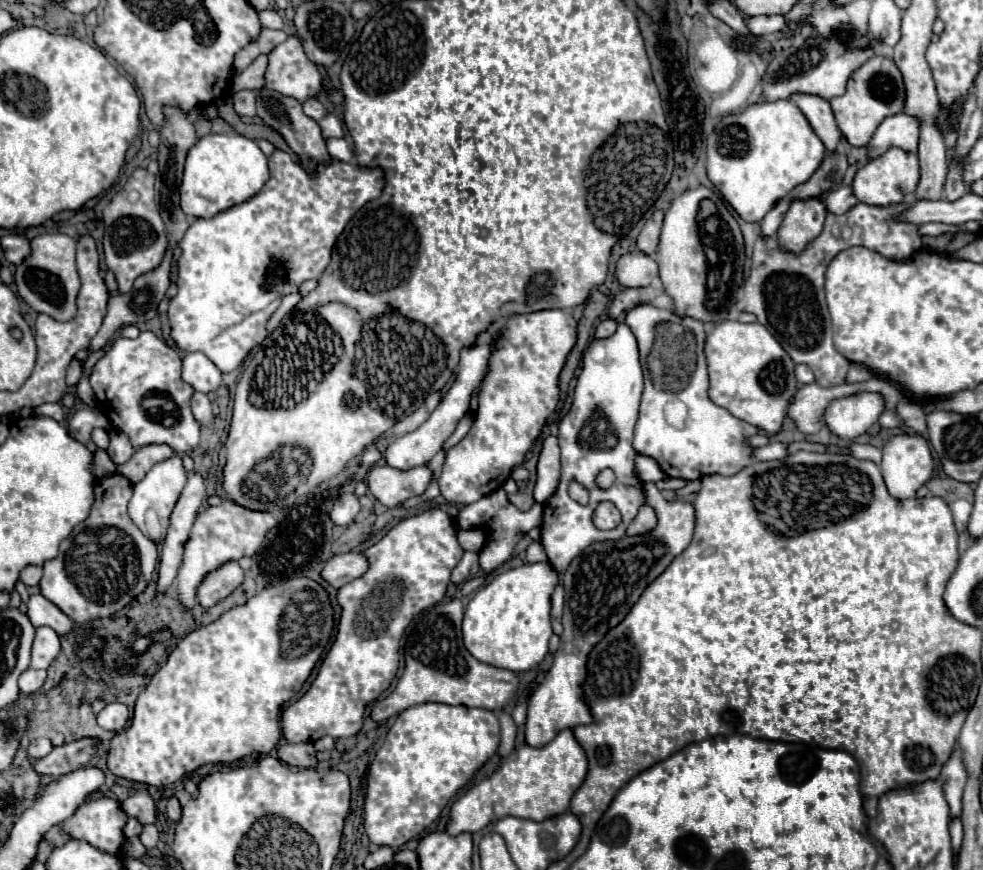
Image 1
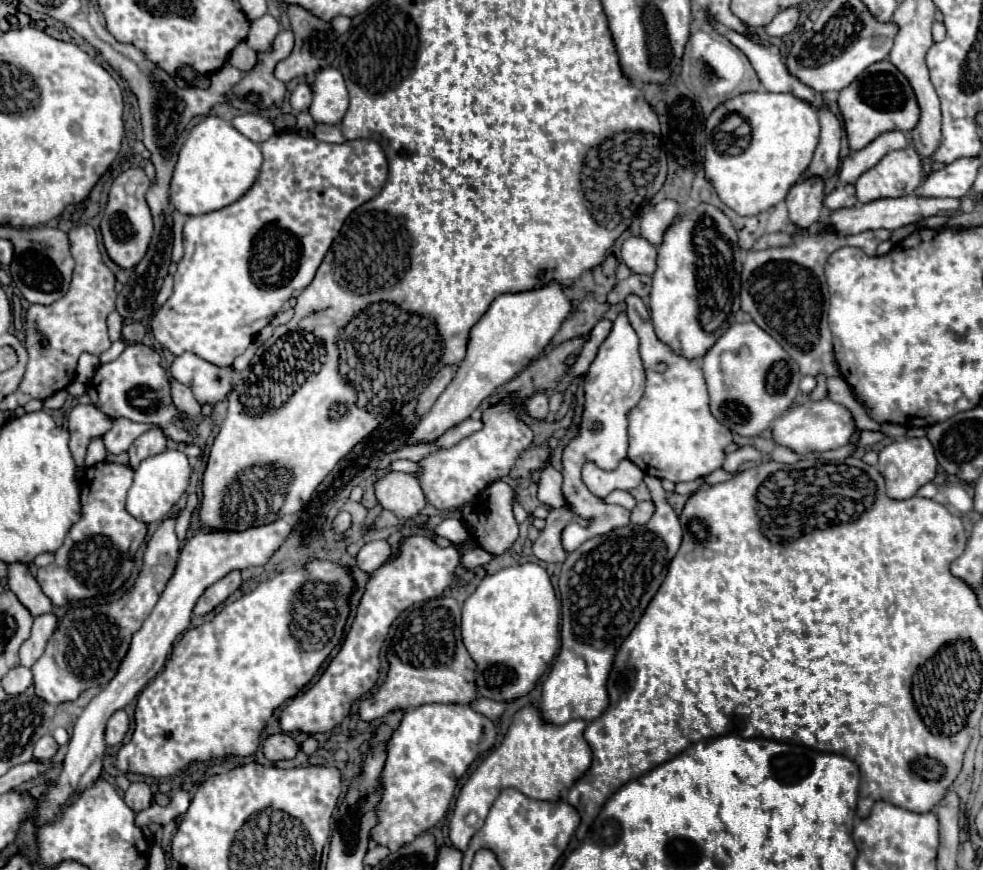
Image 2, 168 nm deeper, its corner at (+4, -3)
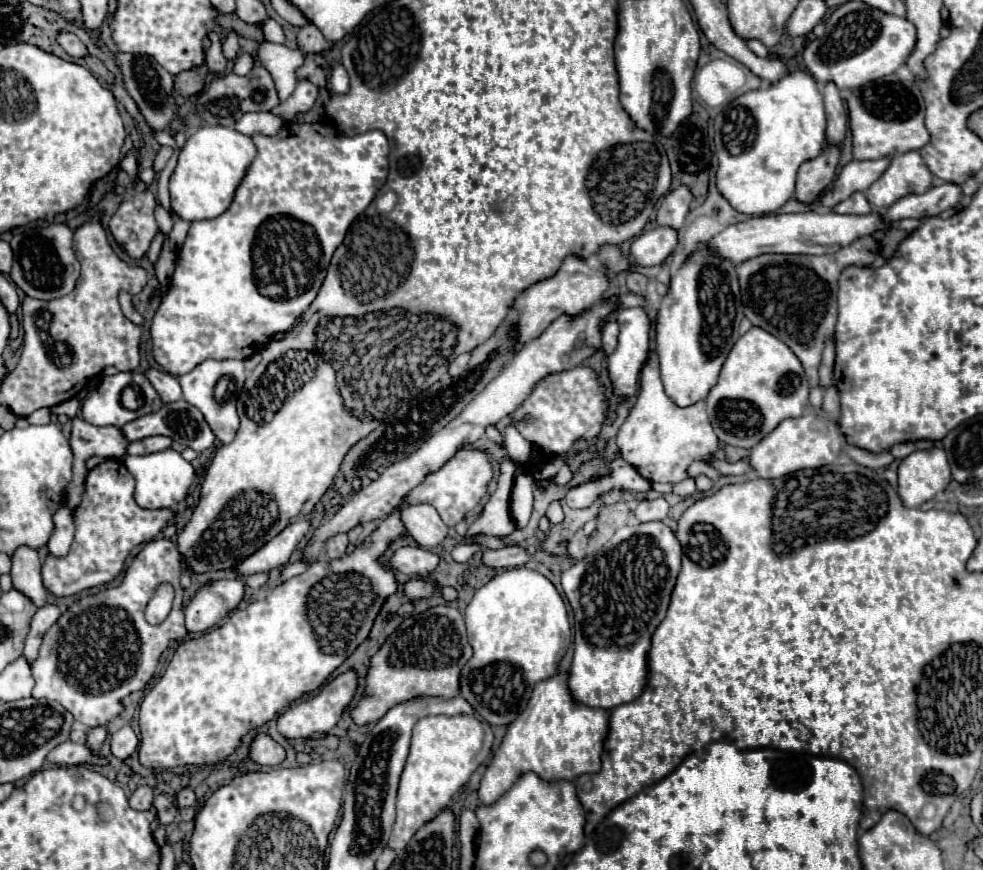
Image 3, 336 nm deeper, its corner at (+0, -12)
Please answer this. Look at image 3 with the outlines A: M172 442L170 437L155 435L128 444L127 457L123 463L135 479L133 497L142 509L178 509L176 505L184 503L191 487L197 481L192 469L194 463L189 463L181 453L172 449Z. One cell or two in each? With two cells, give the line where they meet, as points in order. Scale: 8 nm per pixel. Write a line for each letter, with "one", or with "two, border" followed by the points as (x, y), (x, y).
A: two, border (170, 448), (148, 454), (127, 455)

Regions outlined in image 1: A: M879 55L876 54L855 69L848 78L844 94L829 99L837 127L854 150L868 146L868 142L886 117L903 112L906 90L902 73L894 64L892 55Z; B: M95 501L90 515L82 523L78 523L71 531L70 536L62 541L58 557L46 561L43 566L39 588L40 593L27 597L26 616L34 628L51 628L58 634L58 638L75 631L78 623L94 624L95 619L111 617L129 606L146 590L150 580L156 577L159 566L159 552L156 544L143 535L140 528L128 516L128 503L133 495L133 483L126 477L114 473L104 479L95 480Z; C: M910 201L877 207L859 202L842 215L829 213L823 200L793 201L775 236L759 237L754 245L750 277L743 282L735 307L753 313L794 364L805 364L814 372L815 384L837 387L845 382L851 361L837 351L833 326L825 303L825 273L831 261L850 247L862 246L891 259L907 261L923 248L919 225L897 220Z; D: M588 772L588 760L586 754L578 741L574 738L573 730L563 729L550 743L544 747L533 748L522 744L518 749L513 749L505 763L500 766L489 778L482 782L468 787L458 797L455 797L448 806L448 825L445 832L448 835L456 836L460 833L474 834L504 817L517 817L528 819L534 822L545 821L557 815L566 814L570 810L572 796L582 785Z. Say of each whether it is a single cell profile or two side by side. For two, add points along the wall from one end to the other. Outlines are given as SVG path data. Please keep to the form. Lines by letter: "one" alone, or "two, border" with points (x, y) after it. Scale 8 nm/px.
A: one
B: two, border (40, 593), (53, 602), (74, 625)
C: two, border (828, 211), (822, 230), (797, 254), (784, 252), (777, 245), (776, 236)
D: one

